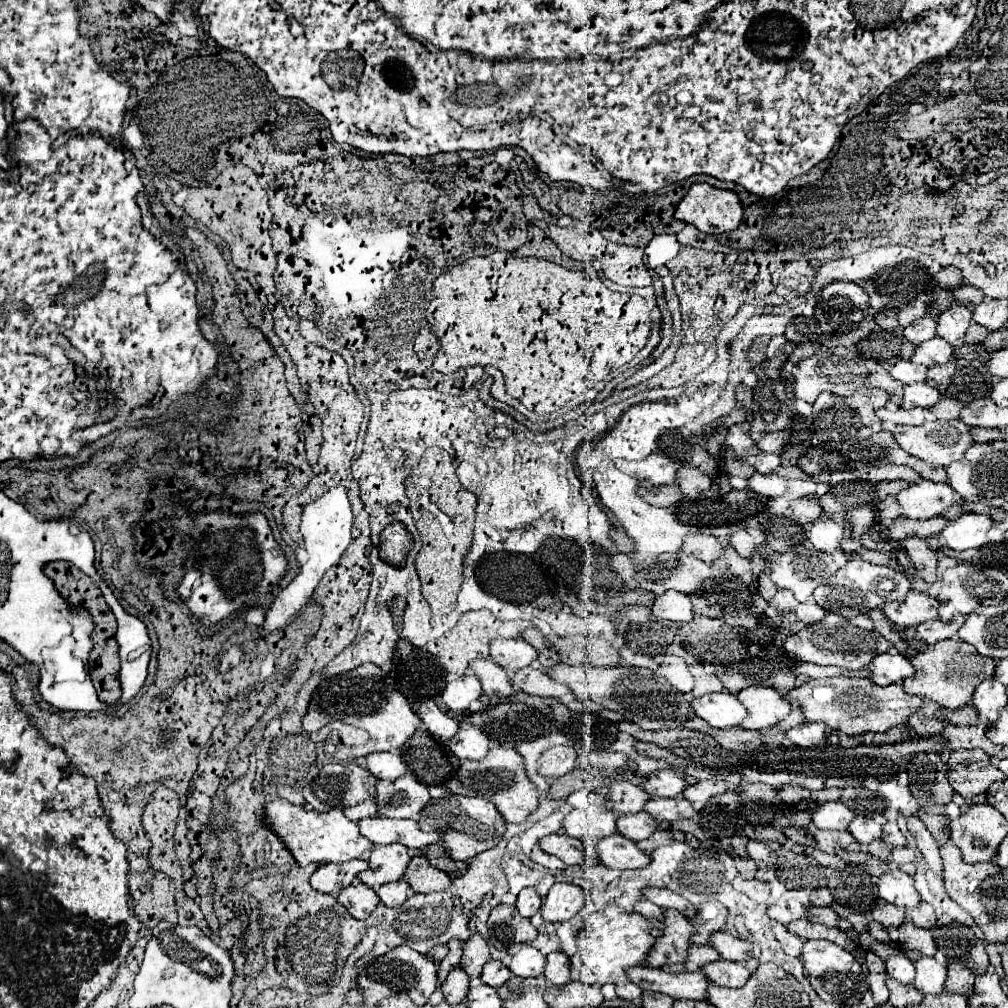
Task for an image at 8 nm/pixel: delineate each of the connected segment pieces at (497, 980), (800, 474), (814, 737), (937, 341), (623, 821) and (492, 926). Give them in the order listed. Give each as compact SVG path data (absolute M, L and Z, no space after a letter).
M488 961L480 979L482 979L482 983L498 989L500 985L504 985L510 979L510 975L512 973L510 973L510 969L504 963L500 963L500 961Z
M796 465L780 467L776 473L778 473L778 475L782 475L782 477L788 477L788 479L810 479L810 475L808 475L806 471L802 471L800 467L796 467Z
M806 723L802 727L790 729L786 731L786 737L800 745L800 747L810 747L810 745L818 745L820 741L826 739L826 725L824 723Z
M934 337L922 345L916 345L916 351L910 361L930 367L930 365L948 363L952 359L952 353L954 353L954 349L948 341L944 341L942 337Z
M646 811L628 813L628 815L618 817L616 827L620 835L632 841L642 841L642 839L648 839L656 831L656 819L652 819Z
M498 905L492 909L488 919L488 941L498 949L508 949L520 943L532 943L538 937L538 929L530 919L520 917L516 907Z

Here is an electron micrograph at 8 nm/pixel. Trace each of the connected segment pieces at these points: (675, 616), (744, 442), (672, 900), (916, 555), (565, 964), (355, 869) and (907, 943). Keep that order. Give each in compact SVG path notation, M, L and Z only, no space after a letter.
M666 591L656 597L652 605L652 613L658 619L668 619L668 621L692 621L694 619L694 607L692 599L686 593L680 591Z
M734 425L728 429L728 437L726 443L740 455L740 457L754 457L758 455L758 447L756 443L750 439L750 435L742 429L742 425Z
M644 889L644 897L652 903L656 903L658 907L664 909L676 909L686 917L694 917L696 915L696 907L686 901L684 897L680 897L678 893L670 891L670 889Z
M912 537L912 539L904 539L902 541L906 553L910 555L918 575L926 581L926 583L934 583L936 581L936 567L938 567L938 553L932 551L928 547L928 543L920 537Z
M560 951L550 953L550 955L546 957L544 975L546 975L546 979L548 979L552 985L556 985L556 987L570 983L570 981L572 981L572 977L570 977L570 959L568 959L564 953L560 953Z
M356 859L344 865L322 865L310 879L312 887L320 893L328 893L338 897L340 891L352 883L356 883L358 873L368 869L368 861Z
M910 919L898 927L898 943L904 947L904 949L910 949L910 951L916 951L920 955L928 955L932 957L936 953L936 943L934 939L930 937L930 933L926 929L920 929L916 927Z

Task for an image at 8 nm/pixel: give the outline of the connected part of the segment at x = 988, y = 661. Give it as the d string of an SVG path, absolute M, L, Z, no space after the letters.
M944 639L936 645L930 645L926 651L912 657L912 665L916 667L916 675L904 681L904 691L910 695L922 695L946 709L960 709L972 701L972 693L976 685L984 679L996 677L996 661L992 657L980 657L972 645L960 639Z

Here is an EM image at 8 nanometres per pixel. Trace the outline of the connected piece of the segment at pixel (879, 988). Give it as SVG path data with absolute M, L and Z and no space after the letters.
M878 971L878 973L870 973L868 975L868 981L870 981L870 991L872 991L872 997L874 997L874 1003L876 1005L886 1005L888 1003L888 987L886 987L886 973L884 971Z

